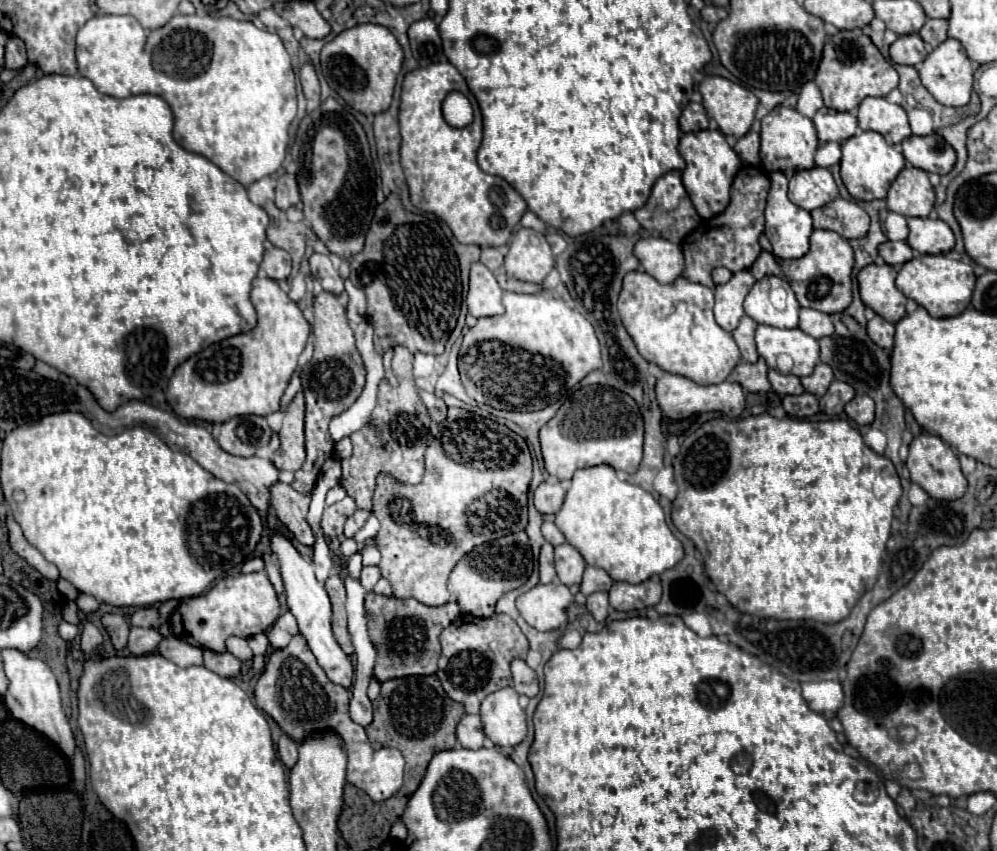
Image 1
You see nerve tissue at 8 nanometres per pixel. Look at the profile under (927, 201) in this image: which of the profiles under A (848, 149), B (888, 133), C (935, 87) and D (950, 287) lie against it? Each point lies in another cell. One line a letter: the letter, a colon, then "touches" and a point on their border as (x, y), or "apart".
A: touches (893, 180)
B: apart
C: apart
D: apart

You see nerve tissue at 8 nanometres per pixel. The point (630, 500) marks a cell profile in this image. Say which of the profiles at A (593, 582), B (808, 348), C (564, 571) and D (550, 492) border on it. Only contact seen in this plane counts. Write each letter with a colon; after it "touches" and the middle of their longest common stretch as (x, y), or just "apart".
A: touches (603, 570)
B: apart
C: touches (578, 551)
D: touches (563, 500)

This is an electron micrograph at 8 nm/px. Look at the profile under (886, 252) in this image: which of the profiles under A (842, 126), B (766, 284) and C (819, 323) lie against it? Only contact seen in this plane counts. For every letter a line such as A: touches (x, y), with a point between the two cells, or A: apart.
A: apart
B: apart
C: apart

